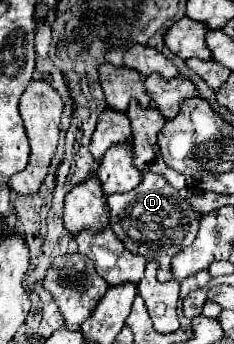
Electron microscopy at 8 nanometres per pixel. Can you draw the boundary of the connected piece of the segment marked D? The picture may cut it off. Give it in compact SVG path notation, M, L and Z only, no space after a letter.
M146 173L138 187L132 191L110 195L108 197L108 209L110 209L110 229L116 233L116 237L126 245L130 253L144 255L146 259L154 259L160 263L158 267L158 281L170 281L170 259L182 251L186 245L194 241L194 235L198 231L200 213L196 213L186 199L180 197L180 193L168 185L162 175Z

